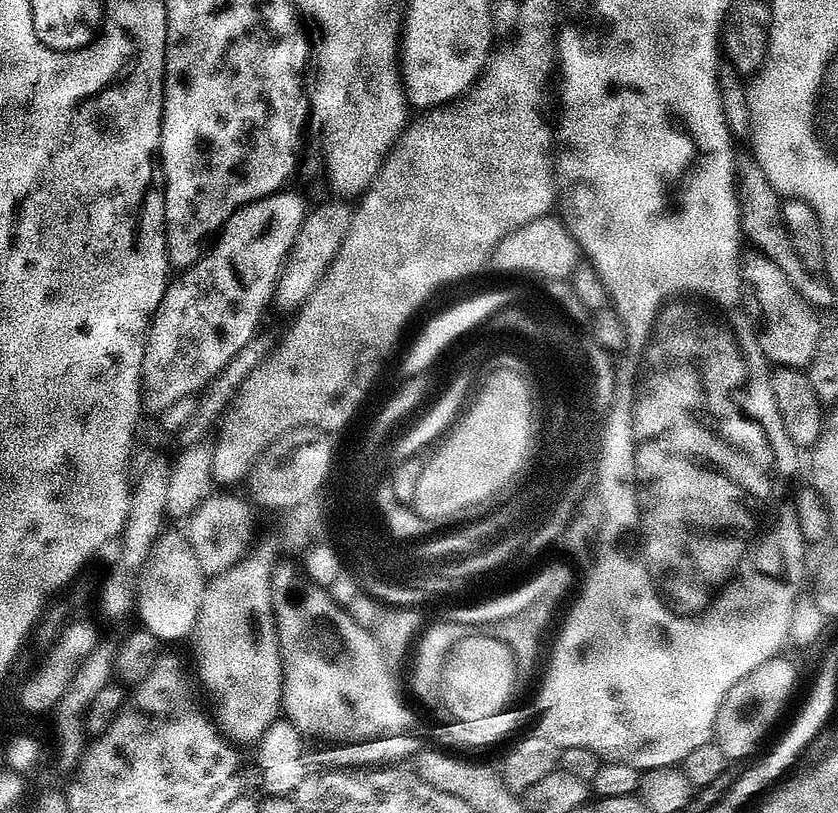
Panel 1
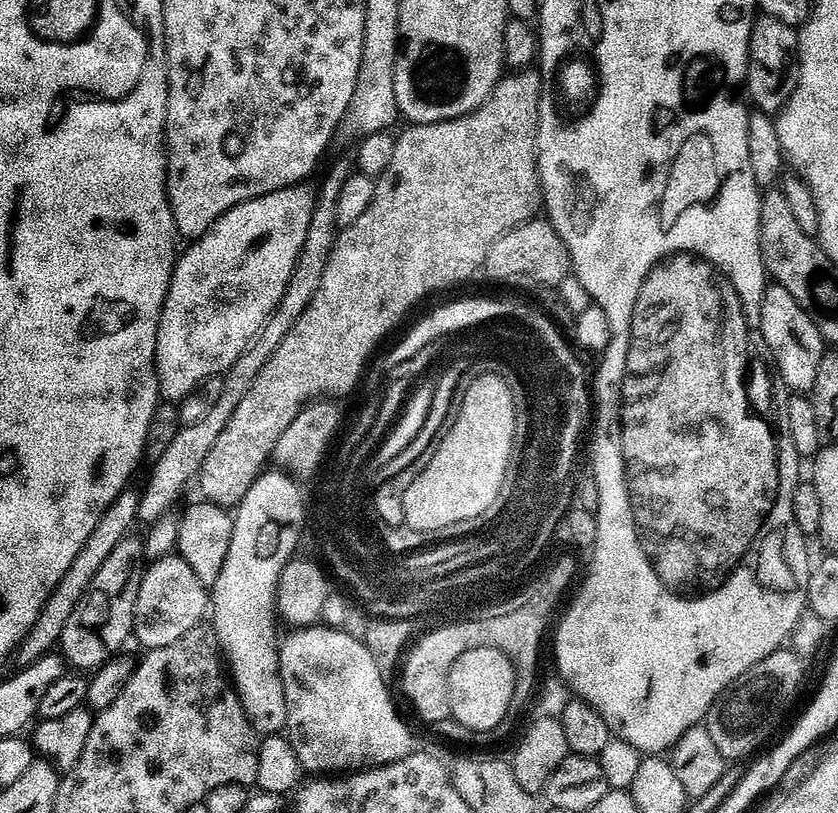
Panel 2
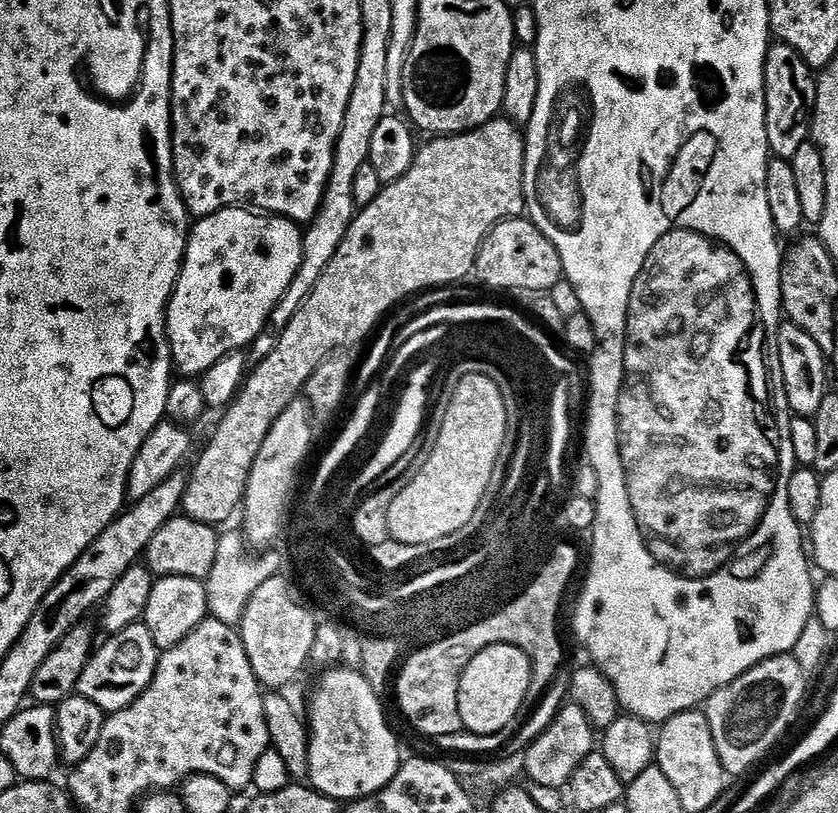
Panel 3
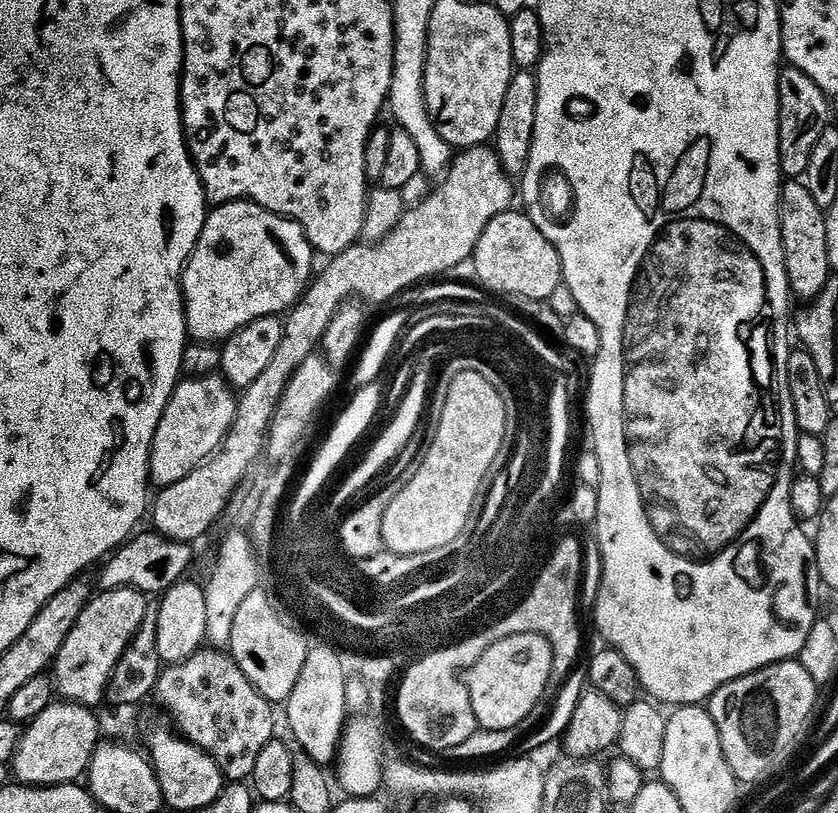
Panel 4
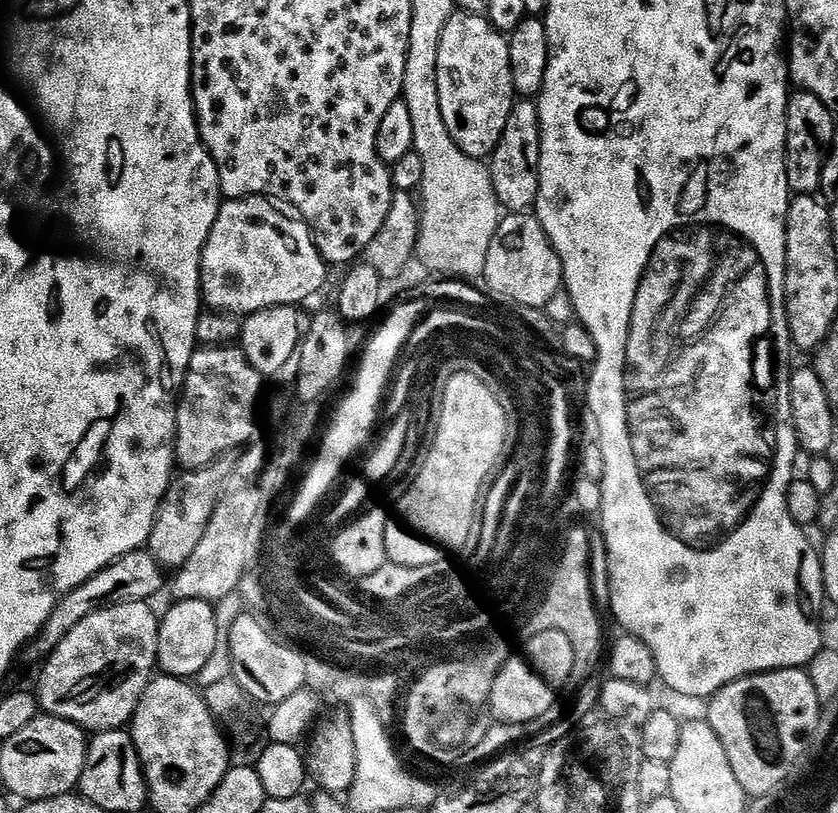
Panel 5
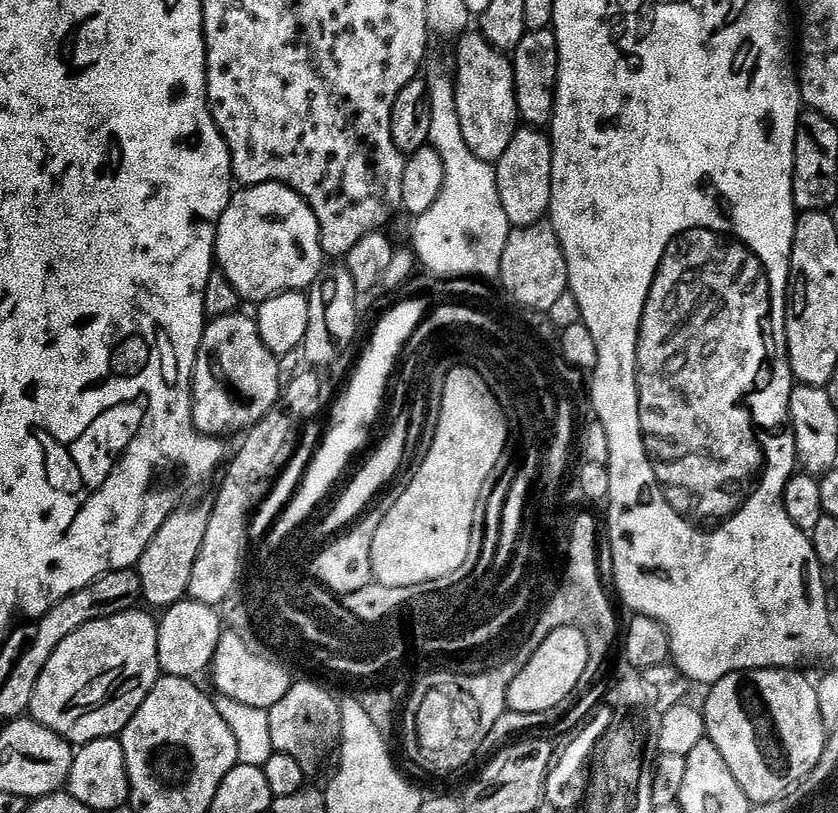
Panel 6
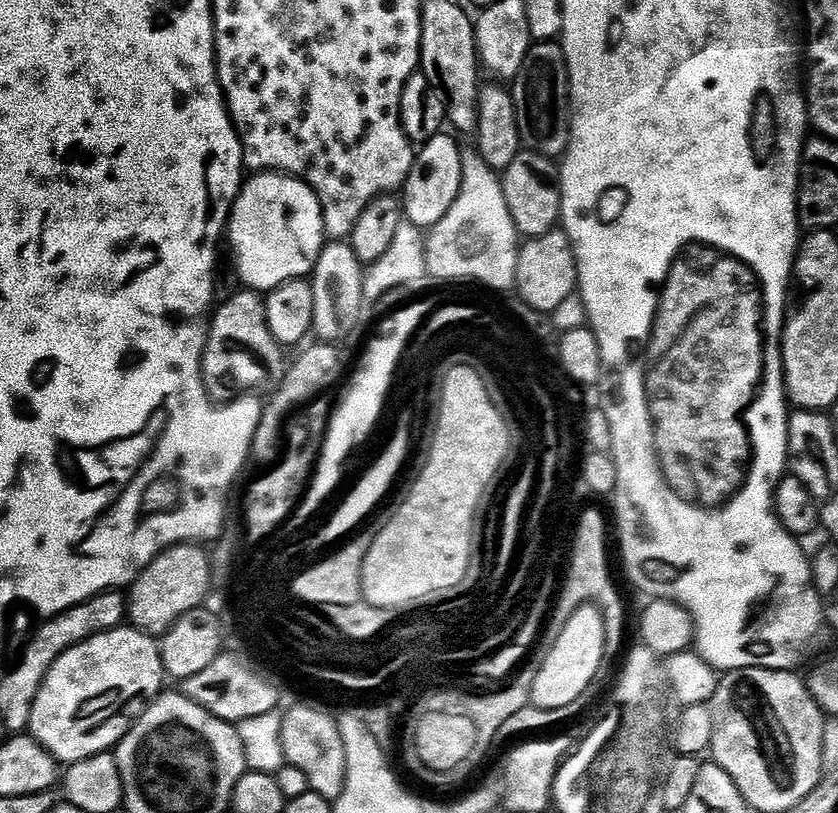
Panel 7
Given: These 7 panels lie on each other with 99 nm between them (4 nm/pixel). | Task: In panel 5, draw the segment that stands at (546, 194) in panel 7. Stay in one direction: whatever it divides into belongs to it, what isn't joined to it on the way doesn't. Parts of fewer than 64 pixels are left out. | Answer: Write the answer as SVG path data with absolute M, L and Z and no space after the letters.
M532 98L517 99L510 110L510 118L506 118L506 130L502 130L502 138L490 157L494 194L501 209L509 213L528 212L535 205L540 181L541 150L540 109L537 101Z

